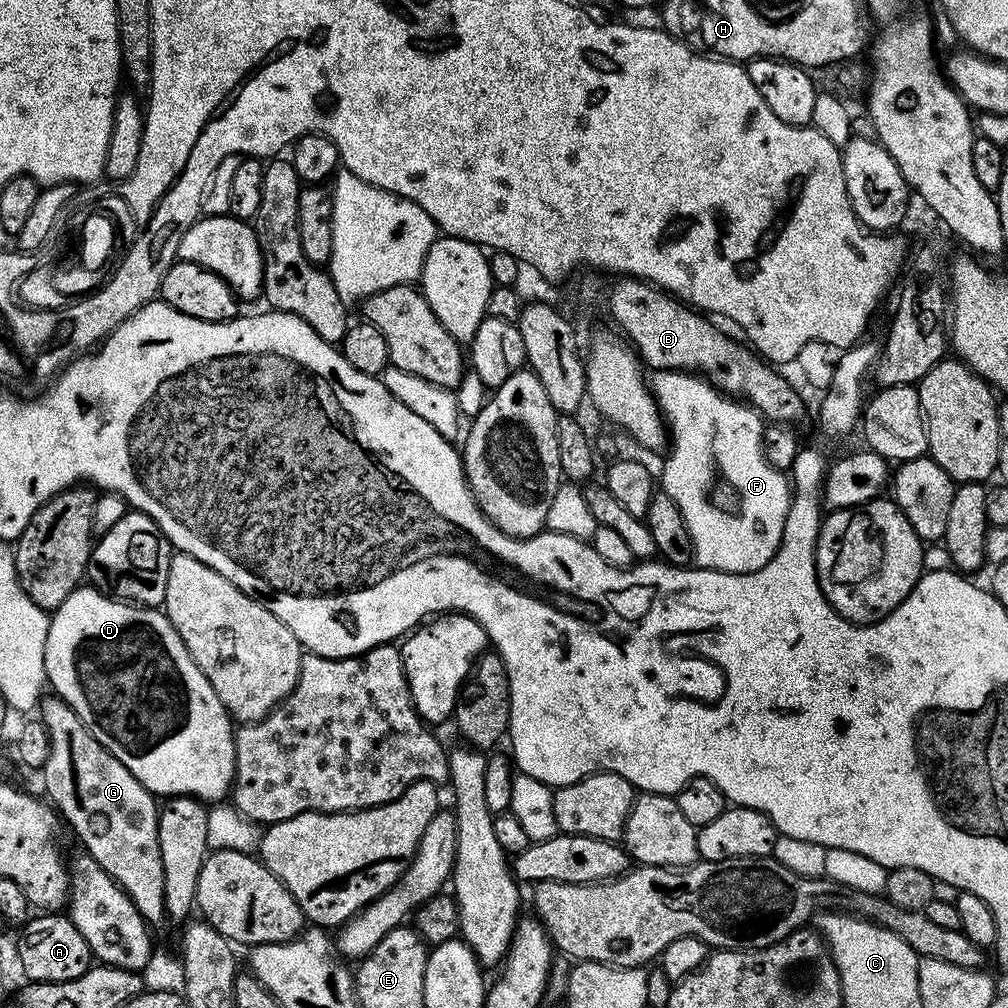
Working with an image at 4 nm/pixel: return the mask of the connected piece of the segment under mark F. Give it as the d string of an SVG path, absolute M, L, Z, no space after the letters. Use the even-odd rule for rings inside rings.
M656 372L653 377L652 384L650 380L650 391L655 403L657 405L660 403L658 408L662 413L663 419L666 421L667 431L670 433L670 448L672 444L672 453L669 454L668 461L664 464L664 484L662 484L662 491L670 498L674 498L674 502L682 514L684 525L692 539L692 555L695 563L699 567L713 568L719 572L753 572L762 566L766 566L766 562L770 562L770 558L774 558L774 554L780 548L782 530L786 522L786 514L788 513L790 480L785 473L779 472L774 466L770 466L770 462L766 458L766 454L764 453L766 443L765 421L755 408L713 388L707 380L701 378L699 375L690 372Z

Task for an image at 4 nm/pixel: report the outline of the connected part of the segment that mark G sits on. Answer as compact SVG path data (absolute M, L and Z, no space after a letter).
M48 694L40 701L38 709L38 718L46 726L48 737L50 738L50 754L46 758L42 769L44 775L44 788L48 791L47 799L50 801L51 807L62 817L66 823L72 827L72 832L78 839L84 843L83 851L94 858L94 862L98 862L98 866L102 866L102 870L106 870L106 874L112 879L119 888L128 895L130 902L134 902L134 906L138 910L138 914L150 926L165 923L166 913L164 911L164 875L162 874L162 850L158 850L158 818L160 810L158 800L153 793L146 790L146 786L142 786L142 782L138 782L138 778L134 778L134 774L130 774L130 770L126 770L126 766L122 766L122 762L118 762L118 758L114 758L114 754L110 754L110 750L106 750L106 746L102 746L102 742L98 742L98 738L94 738L91 730L84 727L83 722L78 718L78 714L65 700L61 700L55 694Z

